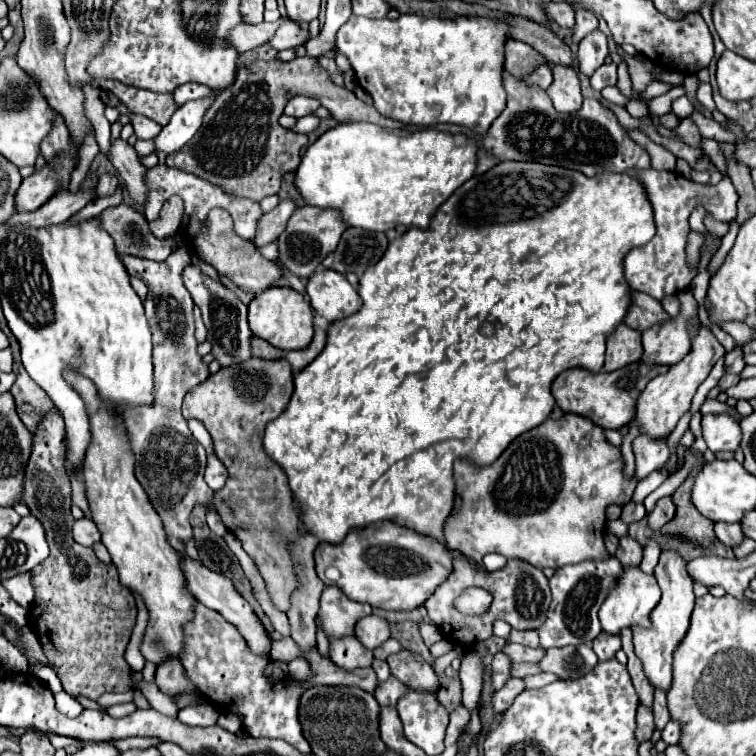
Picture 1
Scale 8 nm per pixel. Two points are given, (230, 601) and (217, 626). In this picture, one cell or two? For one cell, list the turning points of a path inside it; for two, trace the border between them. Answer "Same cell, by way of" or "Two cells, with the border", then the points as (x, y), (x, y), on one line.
Two cells, with the border (197, 603), (203, 604), (212, 610), (217, 610), (230, 624), (233, 624), (238, 629), (252, 654), (269, 659)

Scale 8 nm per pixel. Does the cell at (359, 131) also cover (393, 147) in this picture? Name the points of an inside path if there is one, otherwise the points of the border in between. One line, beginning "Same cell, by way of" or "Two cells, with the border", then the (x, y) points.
Same cell, by way of (376, 144)

